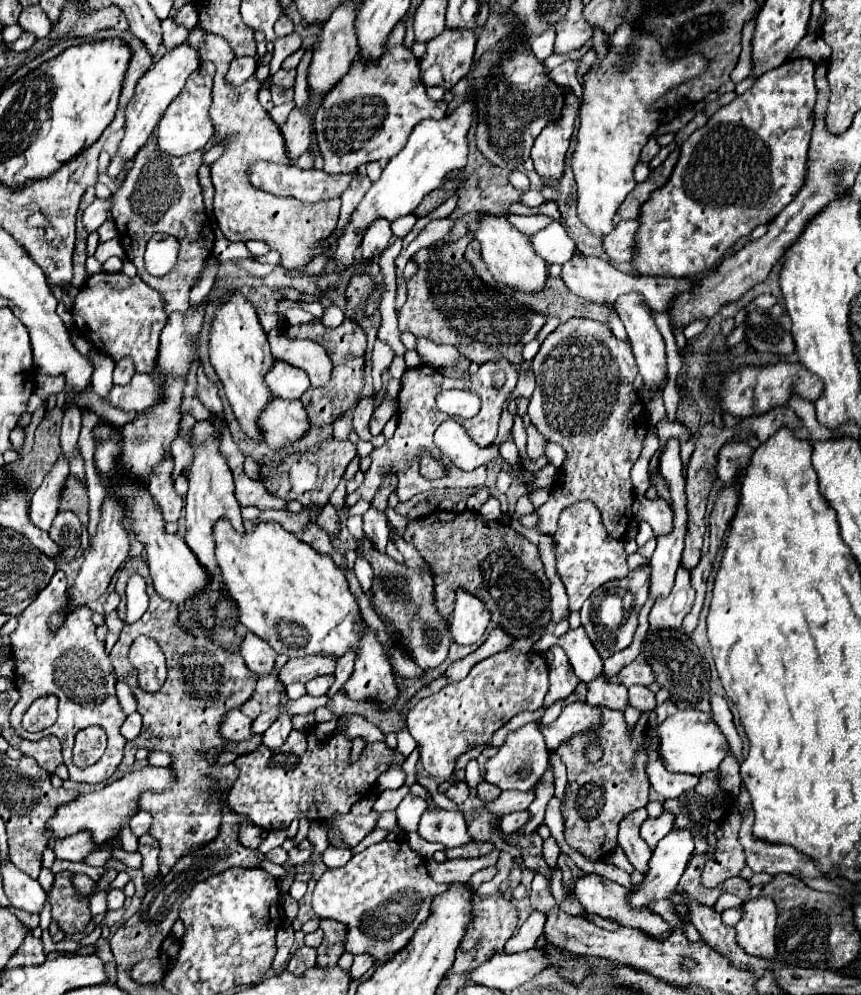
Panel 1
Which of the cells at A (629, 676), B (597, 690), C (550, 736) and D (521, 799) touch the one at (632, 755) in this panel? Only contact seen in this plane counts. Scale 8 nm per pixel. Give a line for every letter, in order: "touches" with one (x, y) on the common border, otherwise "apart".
A: apart
B: touches (609, 707)
C: touches (582, 732)
D: apart

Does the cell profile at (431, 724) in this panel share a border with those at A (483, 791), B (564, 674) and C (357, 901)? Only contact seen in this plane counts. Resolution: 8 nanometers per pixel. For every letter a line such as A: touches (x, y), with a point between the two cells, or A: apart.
A: apart
B: touches (548, 684)
C: apart

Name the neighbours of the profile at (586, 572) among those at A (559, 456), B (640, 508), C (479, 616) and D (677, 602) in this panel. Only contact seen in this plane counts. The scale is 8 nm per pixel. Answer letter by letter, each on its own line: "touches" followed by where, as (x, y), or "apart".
A: apart
B: apart
C: apart
D: apart

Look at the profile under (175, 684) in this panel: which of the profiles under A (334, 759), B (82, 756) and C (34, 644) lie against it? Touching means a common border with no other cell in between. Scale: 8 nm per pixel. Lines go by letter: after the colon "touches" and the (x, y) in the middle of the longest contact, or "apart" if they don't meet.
A: touches (237, 775)
B: apart
C: touches (113, 667)

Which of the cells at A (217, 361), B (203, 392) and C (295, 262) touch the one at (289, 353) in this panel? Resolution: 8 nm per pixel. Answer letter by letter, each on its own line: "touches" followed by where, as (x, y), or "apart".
A: touches (270, 347)
B: apart
C: apart

